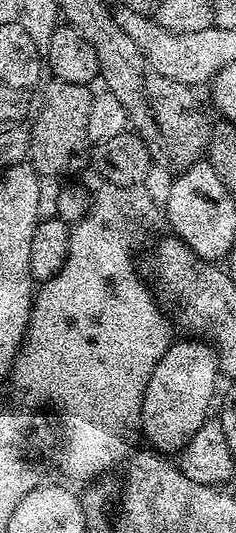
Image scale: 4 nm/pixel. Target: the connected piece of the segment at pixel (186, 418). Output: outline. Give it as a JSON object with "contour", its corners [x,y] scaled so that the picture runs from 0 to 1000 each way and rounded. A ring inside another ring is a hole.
{"contour":[[[725,640],[678,683],[661,683],[644,713],[627,713],[627,728],[610,735],[593,807],[640,829],[623,831],[686,848],[767,846],[881,788],[886,777],[873,775],[890,769],[907,715],[932,709],[932,696],[911,659],[869,640],[822,640],[839,642]]]}

